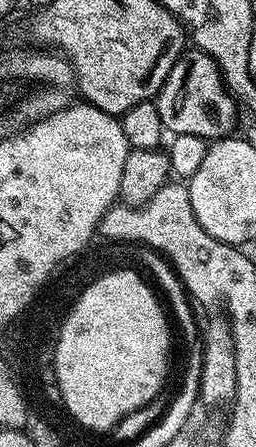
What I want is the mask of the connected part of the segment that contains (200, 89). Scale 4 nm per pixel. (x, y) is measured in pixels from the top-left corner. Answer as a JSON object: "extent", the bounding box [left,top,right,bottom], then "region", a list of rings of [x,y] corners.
{"extent":[156,51,240,142],"region":[[[183,51],[172,66],[156,97],[160,122],[167,133],[196,134],[207,142],[231,135],[240,120],[240,109],[226,88],[218,63],[207,52]]]}

